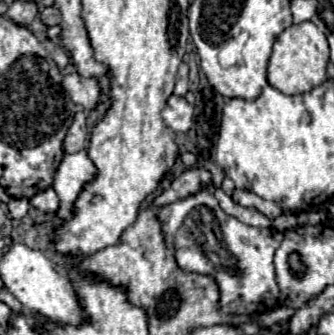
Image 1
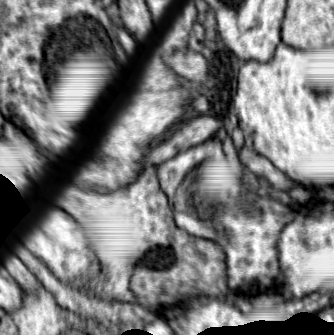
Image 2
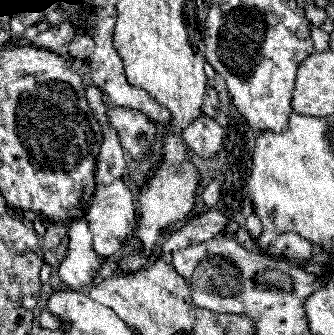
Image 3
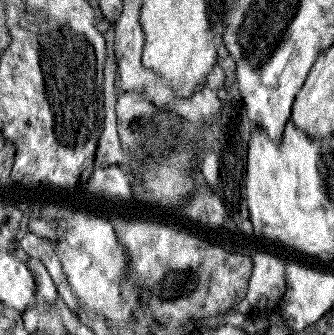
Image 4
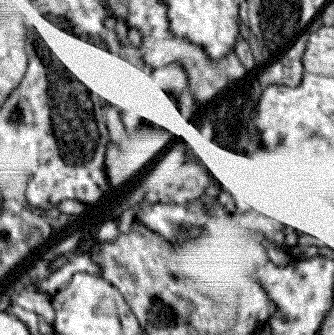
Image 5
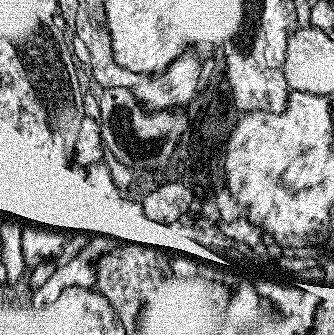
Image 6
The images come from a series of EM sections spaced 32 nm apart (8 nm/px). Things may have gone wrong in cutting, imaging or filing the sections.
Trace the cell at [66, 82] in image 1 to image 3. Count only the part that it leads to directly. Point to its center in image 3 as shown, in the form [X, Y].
[138, 131]

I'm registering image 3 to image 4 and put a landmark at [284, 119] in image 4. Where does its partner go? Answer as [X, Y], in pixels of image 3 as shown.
[286, 114]

